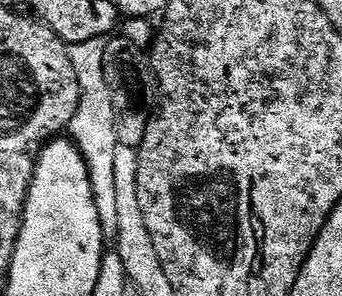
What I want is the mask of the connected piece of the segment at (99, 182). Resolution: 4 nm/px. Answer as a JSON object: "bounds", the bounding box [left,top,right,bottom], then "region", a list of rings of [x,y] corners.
{"bounds":[68,38,118,232],"region":[[[103,38],[73,42],[69,45],[72,72],[76,72],[76,80],[82,89],[78,110],[72,116],[68,127],[69,137],[86,162],[87,174],[95,198],[98,199],[98,212],[103,231],[114,232],[118,228],[116,216],[116,178],[114,161],[118,137],[114,127],[114,105],[108,88],[108,80],[104,76],[104,48],[107,41]]]}

